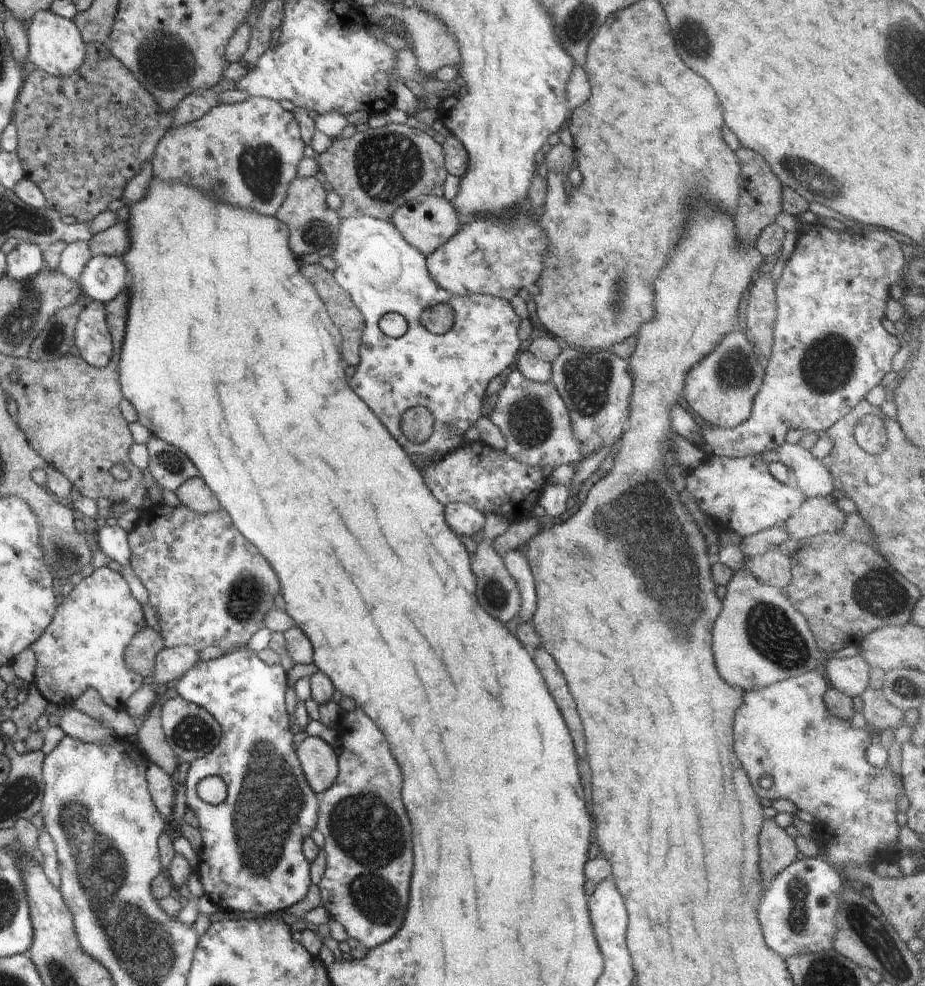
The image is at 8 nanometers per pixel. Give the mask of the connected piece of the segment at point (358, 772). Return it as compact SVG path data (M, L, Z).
M358 708L342 712L336 726L341 738L341 751L337 755L339 773L336 782L319 794L319 820L317 828L324 835L326 851L326 869L317 885L320 889L322 906L328 910L330 918L338 921L349 937L356 938L363 948L373 949L392 938L402 926L406 904L408 904L408 886L412 874L412 834L410 820L404 810L400 788L402 774L398 762L388 750L384 734L376 724Z

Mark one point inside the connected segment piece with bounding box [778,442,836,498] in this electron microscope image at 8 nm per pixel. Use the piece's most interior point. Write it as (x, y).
(813, 480)

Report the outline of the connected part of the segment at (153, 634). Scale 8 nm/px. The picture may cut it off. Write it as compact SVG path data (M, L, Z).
M146 627L129 642L125 662L132 670L150 678L155 669L155 658L165 647L162 635L152 627Z

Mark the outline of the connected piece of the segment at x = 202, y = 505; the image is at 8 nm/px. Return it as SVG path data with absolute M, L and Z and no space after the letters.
M199 476L186 480L175 494L184 506L202 514L221 508L218 499Z

